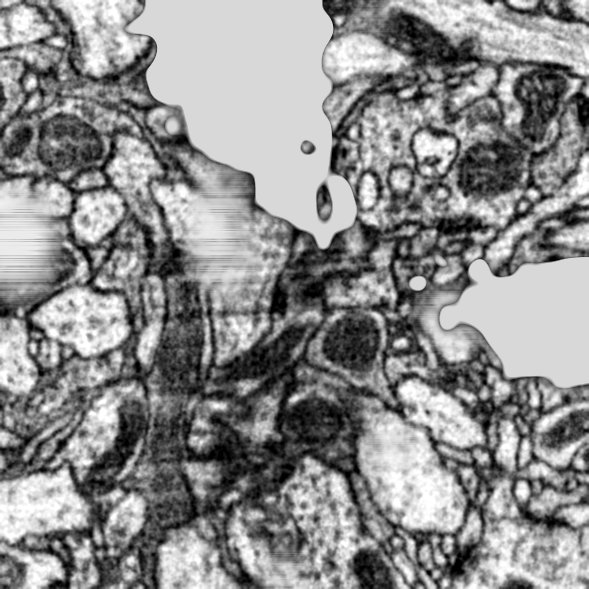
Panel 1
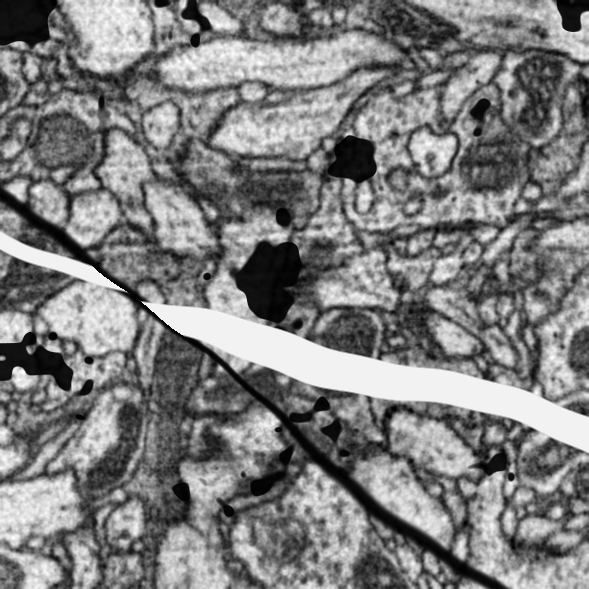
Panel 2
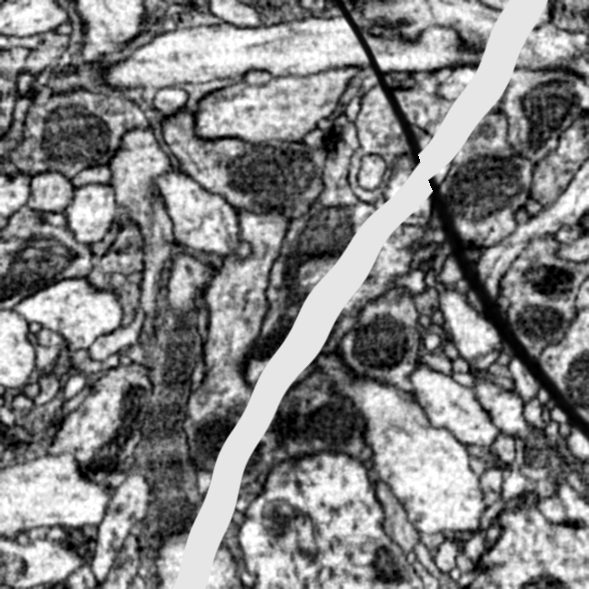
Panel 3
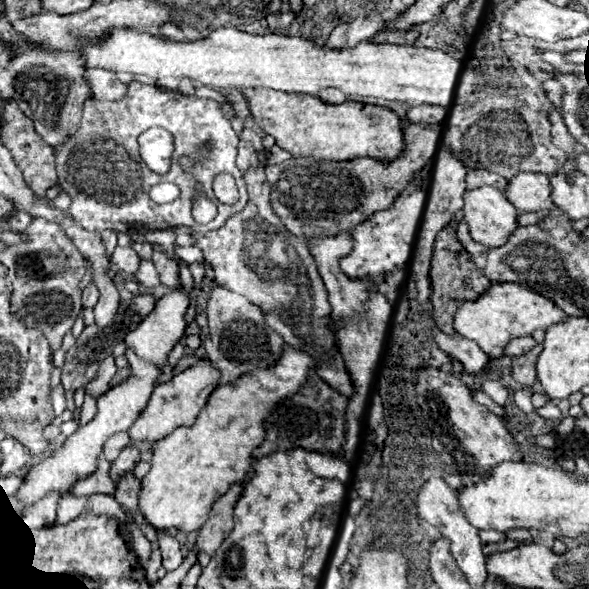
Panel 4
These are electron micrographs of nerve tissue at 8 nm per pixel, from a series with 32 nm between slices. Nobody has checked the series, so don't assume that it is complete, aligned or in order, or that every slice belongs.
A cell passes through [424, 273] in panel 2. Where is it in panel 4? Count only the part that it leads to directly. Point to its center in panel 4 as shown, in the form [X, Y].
[167, 269]

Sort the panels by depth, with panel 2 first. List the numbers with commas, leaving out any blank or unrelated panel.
2, 1, 3, 4

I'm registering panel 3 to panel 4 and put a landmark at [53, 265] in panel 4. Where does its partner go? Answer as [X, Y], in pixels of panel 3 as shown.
[534, 280]

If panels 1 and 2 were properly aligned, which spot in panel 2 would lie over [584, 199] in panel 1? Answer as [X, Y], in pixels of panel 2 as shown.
[584, 194]

